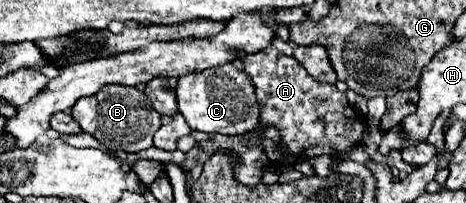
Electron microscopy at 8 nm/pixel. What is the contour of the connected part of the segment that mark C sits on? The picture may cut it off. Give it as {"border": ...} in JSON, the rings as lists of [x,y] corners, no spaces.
{"border":[[[233,64],[217,66],[213,70],[203,70],[201,74],[185,74],[177,80],[177,102],[179,102],[179,112],[185,116],[187,124],[191,130],[199,132],[209,132],[209,134],[245,134],[253,130],[259,122],[259,104],[253,92],[253,82],[247,78],[245,72],[235,70]]]}

